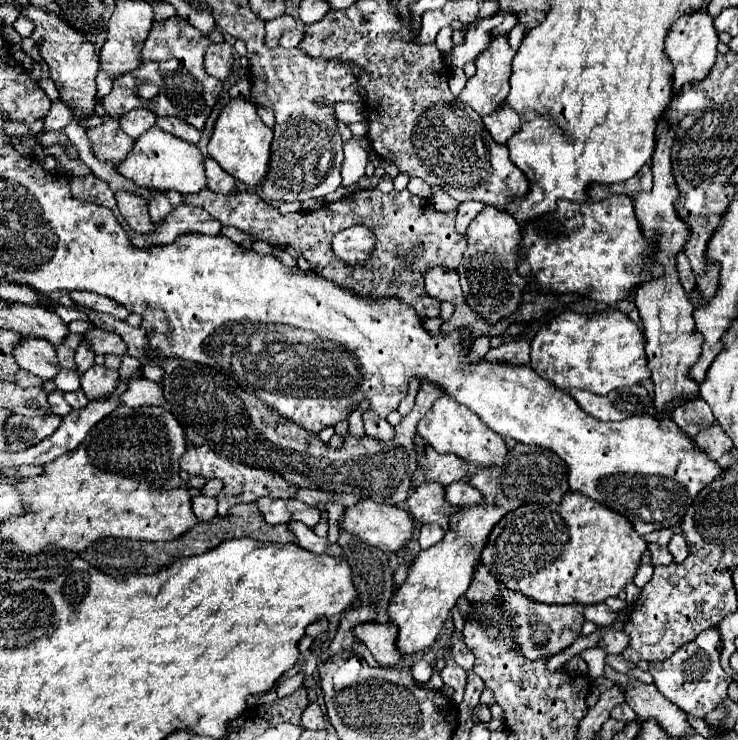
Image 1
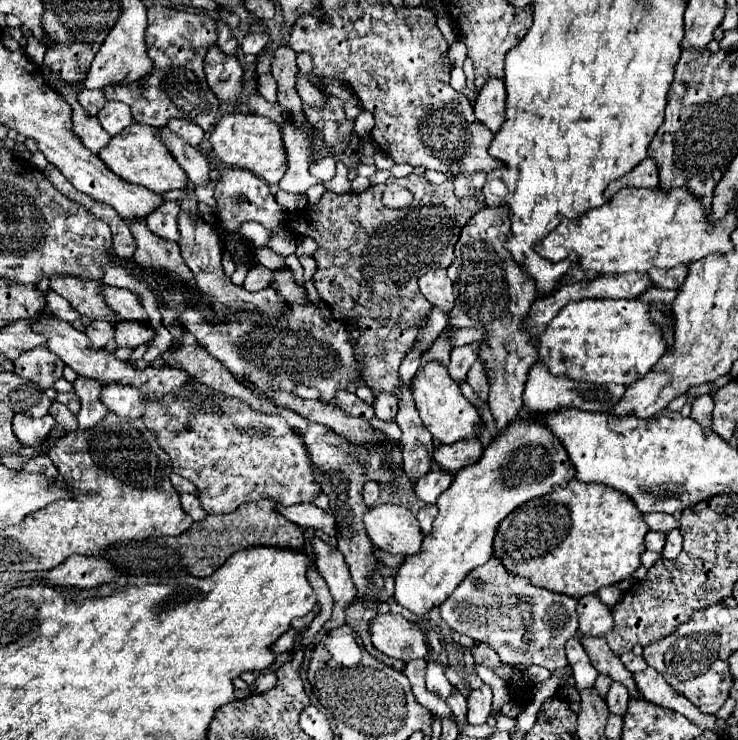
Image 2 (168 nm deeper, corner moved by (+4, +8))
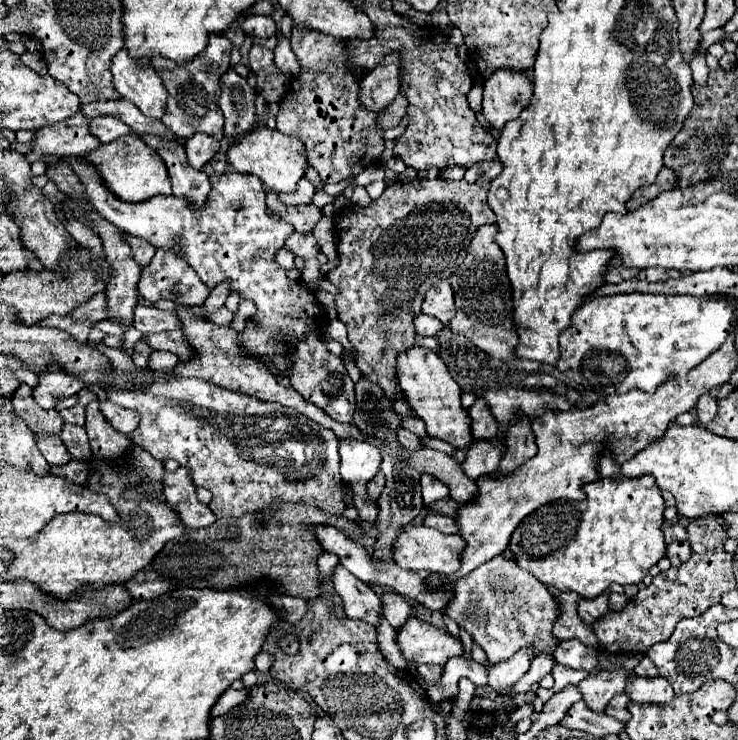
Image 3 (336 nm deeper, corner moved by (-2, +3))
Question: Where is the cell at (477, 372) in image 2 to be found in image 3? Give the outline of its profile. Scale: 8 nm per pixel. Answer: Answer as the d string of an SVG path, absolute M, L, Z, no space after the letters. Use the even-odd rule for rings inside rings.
M481 397L473 403L473 407L469 409L469 415L473 419L471 423L471 431L475 439L491 439L497 435L497 419L493 417L493 413L489 413L489 405L485 405L485 401L481 401Z

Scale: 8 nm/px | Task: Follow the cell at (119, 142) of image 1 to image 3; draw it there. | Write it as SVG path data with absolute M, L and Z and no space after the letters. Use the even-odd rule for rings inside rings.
M79 111L67 121L35 131L35 145L31 153L35 159L41 159L45 153L53 153L57 157L85 155L91 153L97 145L101 145L101 141L89 133L89 119Z

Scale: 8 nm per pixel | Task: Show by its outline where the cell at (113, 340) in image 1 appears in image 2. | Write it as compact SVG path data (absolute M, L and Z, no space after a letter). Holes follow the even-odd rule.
M119 323L113 328L114 340L117 346L129 346L129 348L136 348L146 342L151 342L155 332L151 326L140 326L137 324L122 325Z

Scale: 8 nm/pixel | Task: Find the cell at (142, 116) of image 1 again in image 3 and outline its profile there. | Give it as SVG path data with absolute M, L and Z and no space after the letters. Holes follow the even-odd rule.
M95 117L89 121L89 129L101 143L111 143L131 133L129 125L125 125L123 121L117 121L117 117Z

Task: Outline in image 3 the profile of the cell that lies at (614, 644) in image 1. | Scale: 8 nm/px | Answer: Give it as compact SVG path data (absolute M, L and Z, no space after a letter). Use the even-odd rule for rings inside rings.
M603 593L601 597L595 599L579 599L577 603L577 613L579 617L587 623L593 625L597 619L601 619L601 615L609 613L609 605L607 605L607 593Z

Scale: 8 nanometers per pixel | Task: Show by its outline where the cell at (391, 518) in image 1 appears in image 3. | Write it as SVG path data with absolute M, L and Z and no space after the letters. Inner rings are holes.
M405 525L401 535L393 541L393 559L397 565L409 571L429 571L429 573L445 573L451 575L459 569L459 553L465 547L465 541L457 535L445 535L437 529L425 525Z

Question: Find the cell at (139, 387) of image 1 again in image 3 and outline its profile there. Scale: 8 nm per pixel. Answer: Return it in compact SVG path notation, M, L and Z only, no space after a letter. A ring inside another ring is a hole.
M101 401L101 403L99 403L99 409L101 409L101 413L105 415L105 419L107 419L117 431L121 431L121 433L125 433L125 435L133 433L133 429L137 429L137 425L139 425L139 421L141 421L141 417L139 417L139 413L137 413L135 409L125 409L125 407L115 405L115 403L111 403L111 401Z

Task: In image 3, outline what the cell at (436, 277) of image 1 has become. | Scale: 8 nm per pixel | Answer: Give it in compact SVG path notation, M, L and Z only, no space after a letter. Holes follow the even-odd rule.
M441 279L425 293L423 313L441 319L445 325L453 319L455 303L453 303L453 289L451 289L449 281Z

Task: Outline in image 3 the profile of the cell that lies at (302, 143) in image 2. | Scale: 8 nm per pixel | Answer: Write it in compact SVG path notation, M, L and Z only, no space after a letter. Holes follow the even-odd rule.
M303 177L299 183L297 183L297 189L293 193L279 193L279 199L285 203L285 205L307 205L311 203L311 197L315 193L315 187L313 183Z

